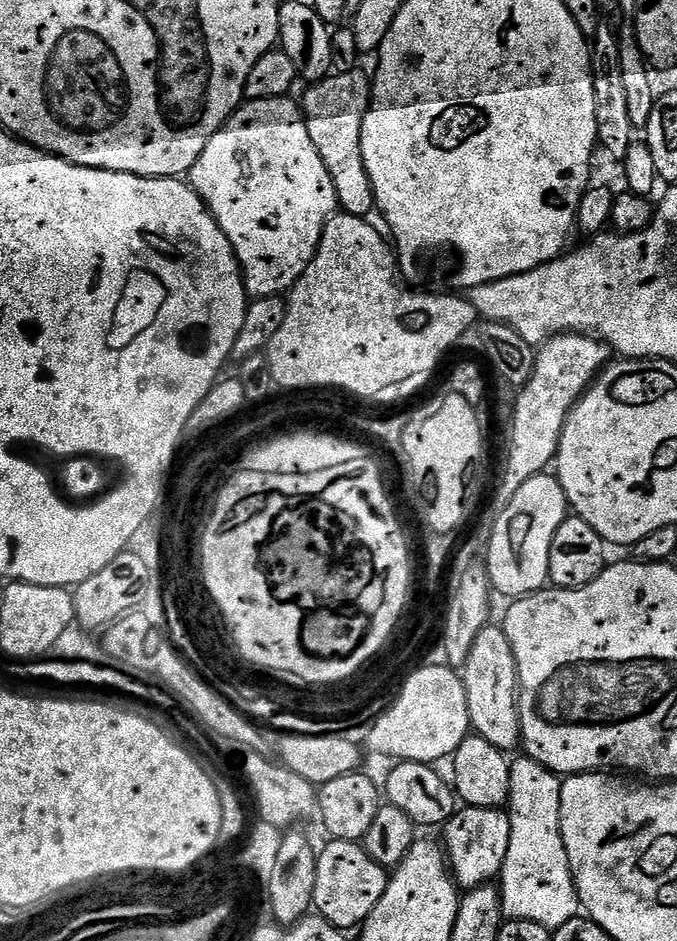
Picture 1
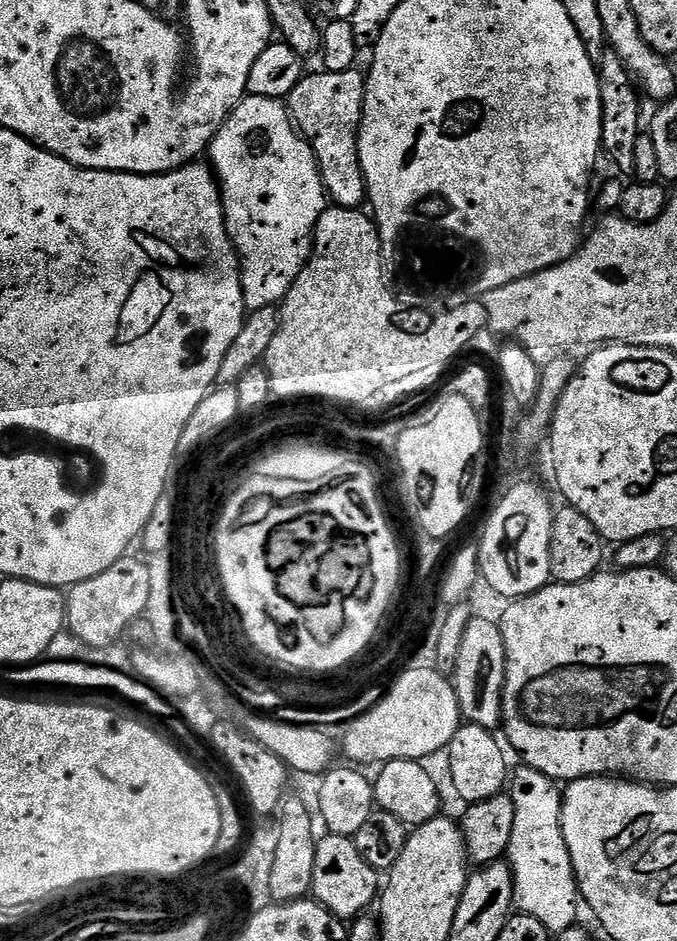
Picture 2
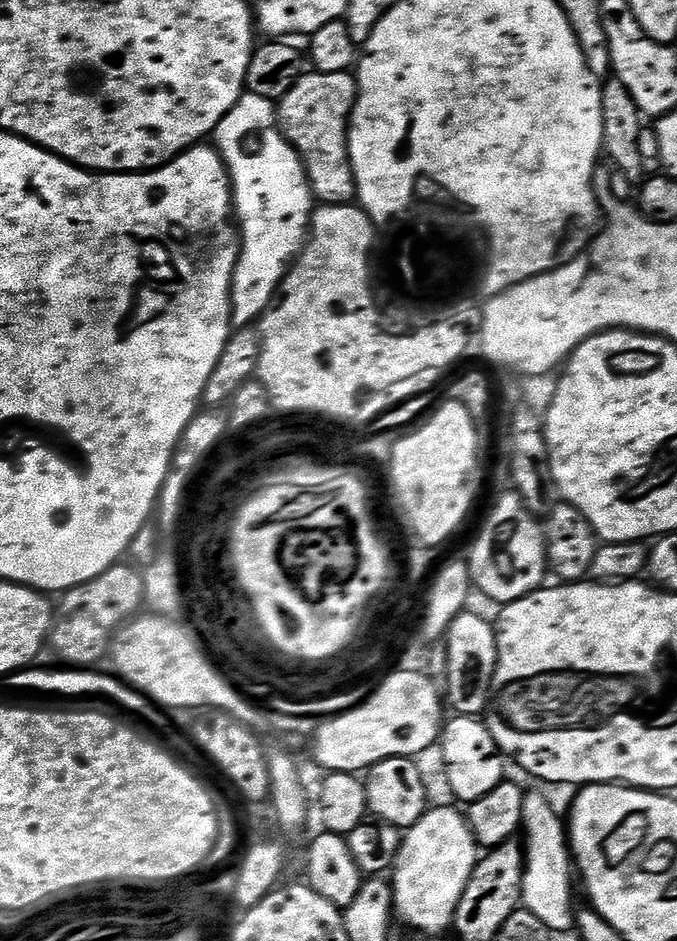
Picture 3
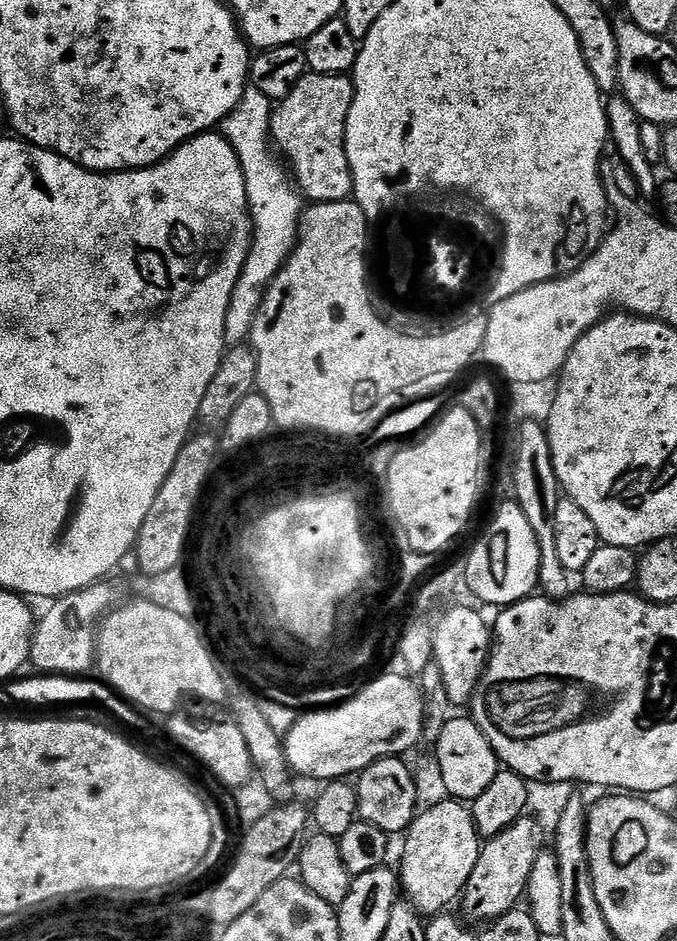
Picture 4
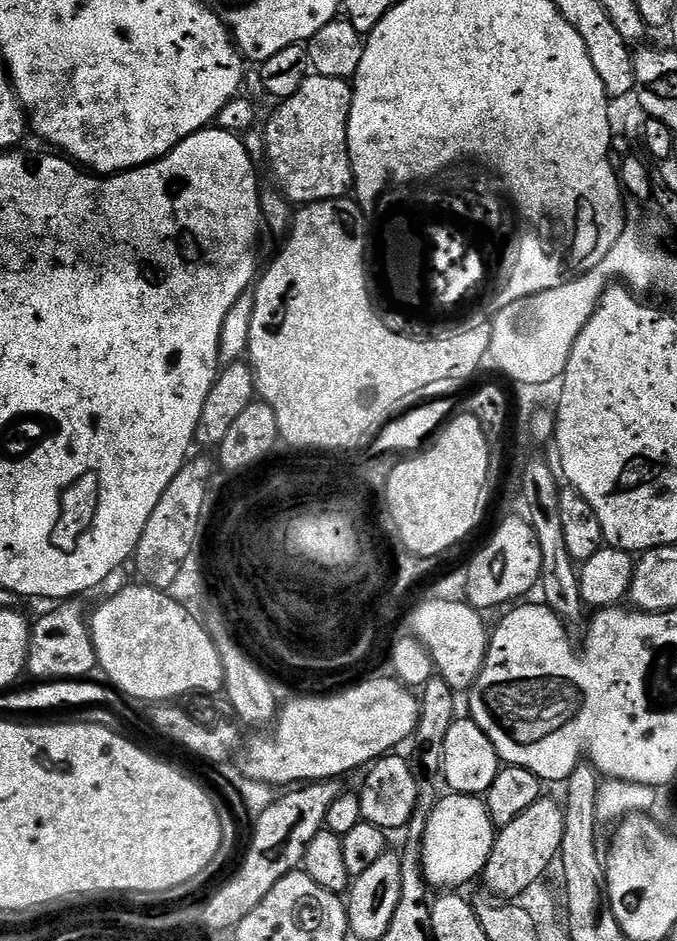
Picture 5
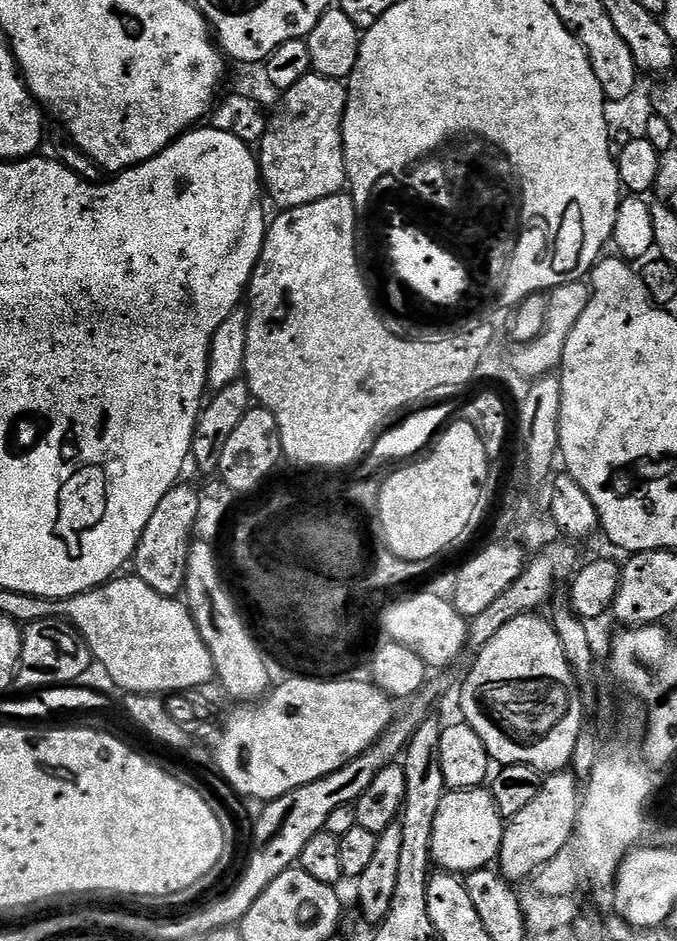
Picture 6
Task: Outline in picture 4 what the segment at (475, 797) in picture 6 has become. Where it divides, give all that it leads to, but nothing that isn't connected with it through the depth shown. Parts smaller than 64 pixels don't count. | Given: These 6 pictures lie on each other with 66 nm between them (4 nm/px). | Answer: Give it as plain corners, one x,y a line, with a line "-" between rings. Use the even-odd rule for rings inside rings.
444,798
441,804
432,804
421,811
409,826
404,844
404,861
398,867
398,875
402,881
403,891
417,912
432,918
443,913
452,903
459,901
464,895
464,887
470,882
470,874
474,874
474,866
478,866
478,858
482,847
480,831
476,829
471,807
467,803

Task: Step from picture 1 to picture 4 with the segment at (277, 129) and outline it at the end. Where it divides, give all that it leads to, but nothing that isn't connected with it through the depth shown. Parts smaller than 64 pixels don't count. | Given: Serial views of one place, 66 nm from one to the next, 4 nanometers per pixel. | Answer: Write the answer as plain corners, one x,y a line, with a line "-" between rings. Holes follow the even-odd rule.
251,86
244,89
244,97
240,99
239,106
232,111
223,125
223,135
234,146
234,150
240,159
240,165
244,167
246,178
246,194
248,195
248,212
252,216
254,235
252,237
252,249
244,263
244,273
240,275
240,281
236,283
236,289
232,295
232,301
226,314
225,341
232,346
240,346
251,337
252,324
256,321
256,315
260,313
260,307
264,301
264,293
272,279
280,273
282,267
292,249
296,247
296,241
300,234
300,221
302,219
302,197
290,175
289,169
282,163
281,157
275,151
268,152
270,148
270,117
274,111
273,101
266,98
266,94
259,92

